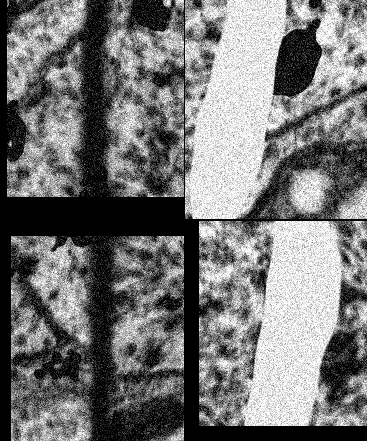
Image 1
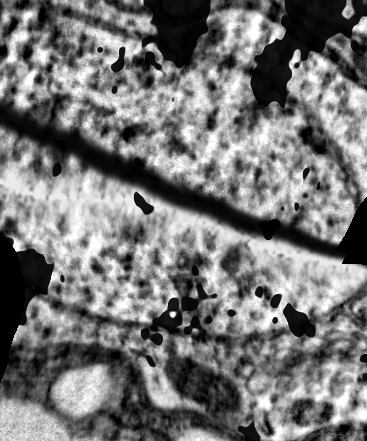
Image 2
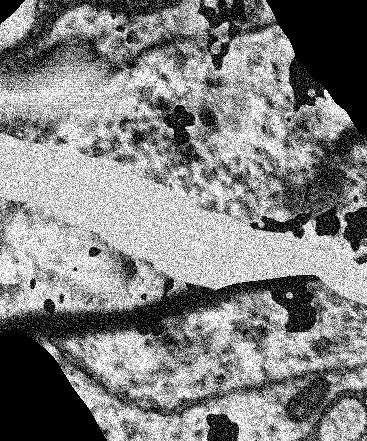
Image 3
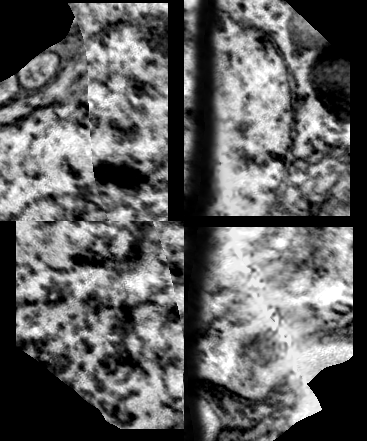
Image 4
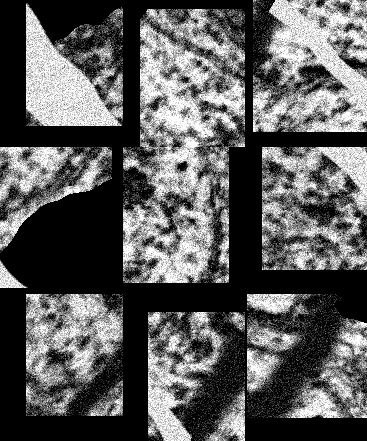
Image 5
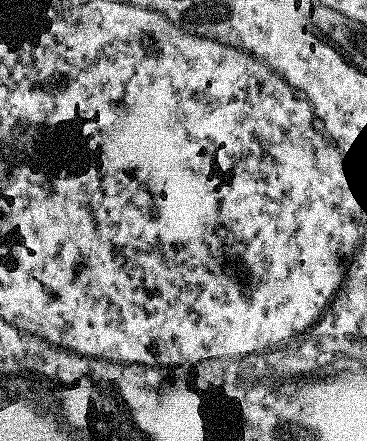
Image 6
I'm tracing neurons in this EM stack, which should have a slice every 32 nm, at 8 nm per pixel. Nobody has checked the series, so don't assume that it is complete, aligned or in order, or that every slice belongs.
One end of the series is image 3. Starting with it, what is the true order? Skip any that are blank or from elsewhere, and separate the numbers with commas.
3, 6, 1, 2, 5, 4

